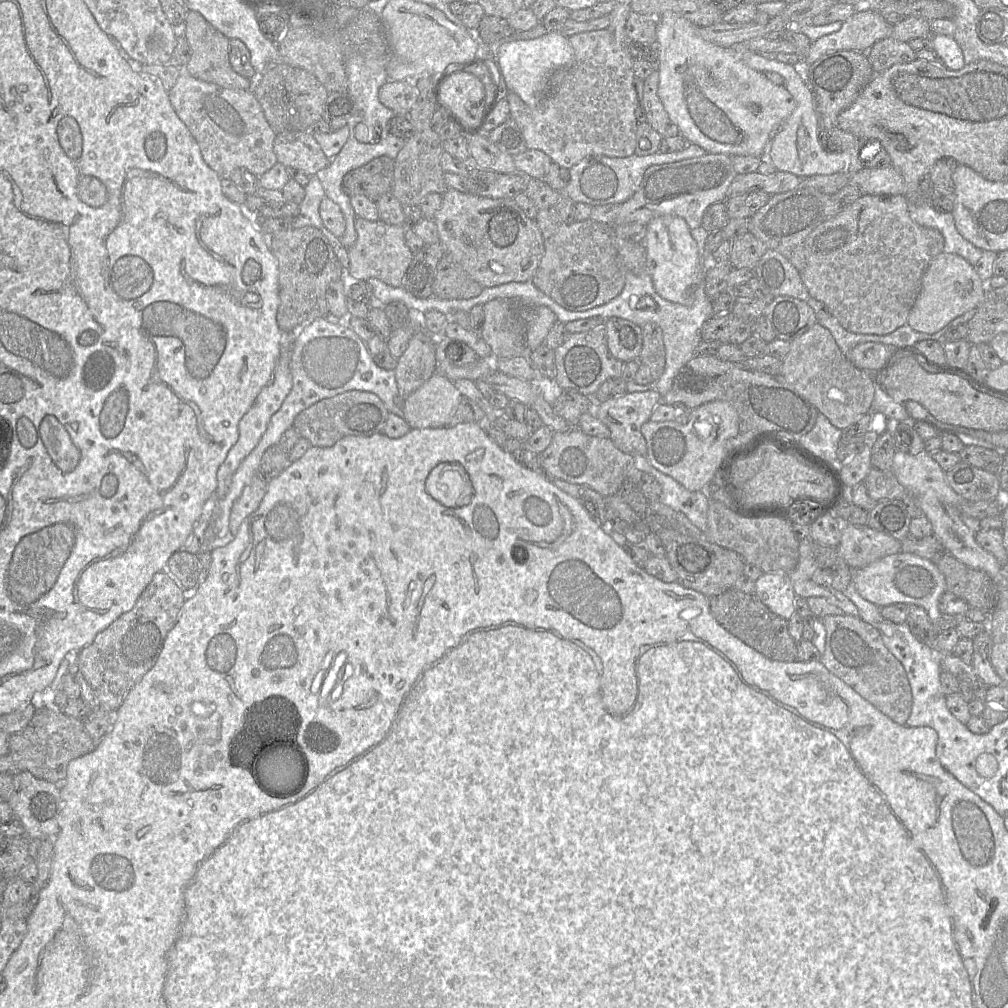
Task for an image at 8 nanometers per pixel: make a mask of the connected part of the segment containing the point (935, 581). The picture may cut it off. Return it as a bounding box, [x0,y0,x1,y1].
[852,552,946,624]

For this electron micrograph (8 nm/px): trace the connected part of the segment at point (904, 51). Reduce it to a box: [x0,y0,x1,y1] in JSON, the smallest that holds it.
[866,37,917,73]

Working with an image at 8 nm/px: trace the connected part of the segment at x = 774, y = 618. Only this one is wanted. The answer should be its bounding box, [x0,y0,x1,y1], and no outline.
[709,588,797,662]

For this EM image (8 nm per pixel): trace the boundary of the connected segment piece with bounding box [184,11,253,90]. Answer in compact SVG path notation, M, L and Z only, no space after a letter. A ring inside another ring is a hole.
M188 11L185 19L185 37L191 47L191 57L184 67L192 77L223 88L253 90L253 81L237 74L230 64L230 41L196 11Z

